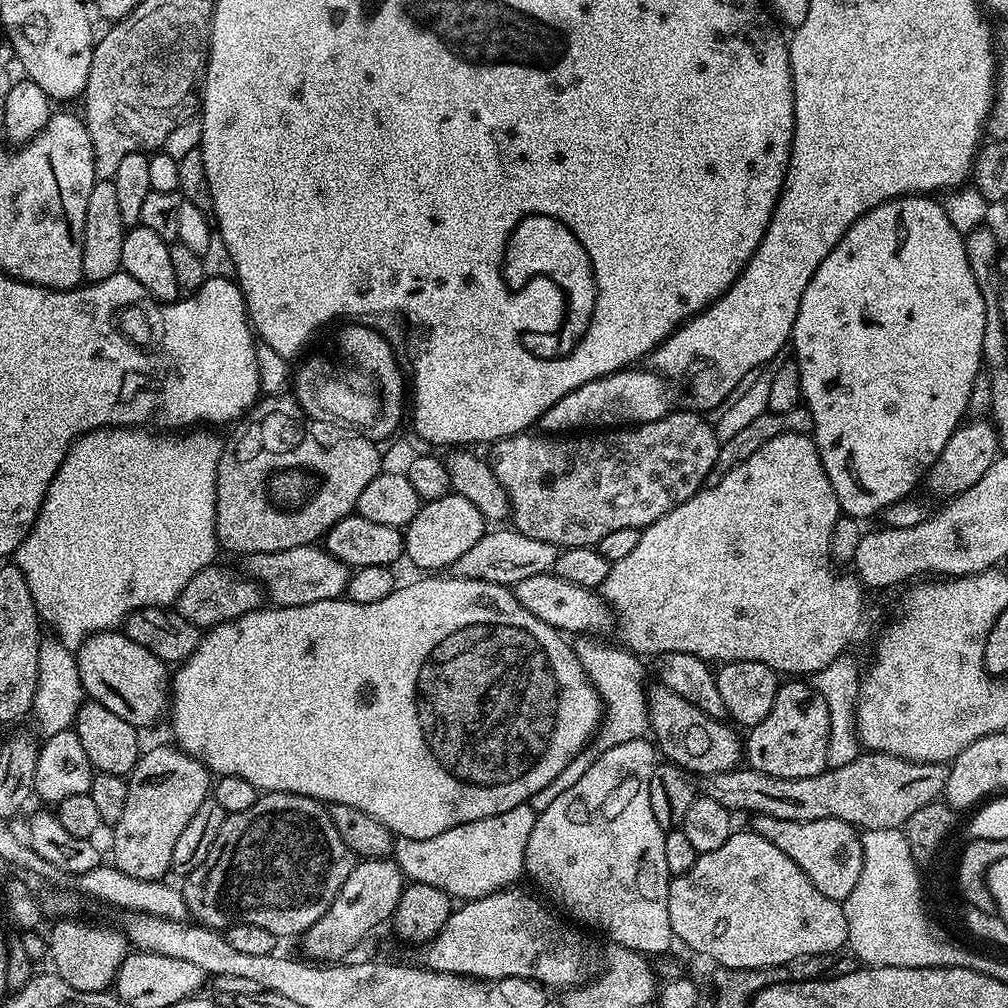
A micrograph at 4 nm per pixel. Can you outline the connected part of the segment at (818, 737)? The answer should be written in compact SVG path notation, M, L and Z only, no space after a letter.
M788 678L774 694L770 714L750 729L746 736L747 767L774 778L814 778L828 767L826 746L830 738L830 710L811 683L804 678Z

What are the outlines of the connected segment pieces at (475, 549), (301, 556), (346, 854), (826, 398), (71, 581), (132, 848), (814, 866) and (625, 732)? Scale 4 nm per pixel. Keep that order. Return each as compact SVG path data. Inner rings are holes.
M500 526L497 528L500 528L497 532L492 532L492 530L485 531L484 536L478 538L478 542L474 542L474 546L470 546L470 550L466 550L466 554L462 554L462 558L458 558L458 562L452 564L450 569L451 575L461 576L467 580L485 580L495 584L515 586L518 582L522 582L522 578L534 578L534 574L552 572L558 551L555 544L538 542L538 538L526 538L526 534L516 531L511 526Z
M307 544L281 552L267 552L247 557L251 579L264 589L267 599L281 608L306 606L310 602L339 600L347 593L350 569L323 547Z
M265 792L250 810L225 815L222 830L218 830L218 838L214 838L214 846L210 846L202 866L183 877L182 893L188 916L207 928L223 930L235 924L249 924L263 926L277 938L299 937L330 910L330 902L338 898L342 882L350 878L353 863L352 851L338 838L338 830L334 830L334 822L330 822L328 809L321 801L289 792Z
M928 194L899 196L887 200L870 210L826 254L822 266L810 278L798 306L798 318L792 327L790 348L793 348L794 359L800 368L800 389L804 391L803 403L814 418L812 432L816 449L820 451L822 466L834 486L834 494L840 503L843 515L857 518L864 516L879 517L885 508L890 507L905 497L911 497L916 491L916 483L925 479L932 463L942 454L946 442L955 434L965 419L968 410L968 399L974 378L982 370L982 330L986 330L986 302L982 302L982 290L970 270L970 262L964 245L965 237L946 218L946 210L939 199Z
M144 426L131 428L95 428L94 431L80 436L72 443L58 474L46 490L46 498L40 507L40 513L26 538L16 547L14 563L22 570L30 594L34 598L41 621L52 627L51 635L62 642L62 646L79 650L94 634L119 629L130 613L138 608L168 608L175 605L182 586L198 574L198 570L208 567L217 559L216 543L216 471L220 455L224 449L224 440L216 437L212 430L184 430L179 434L161 434Z
M171 743L160 744L157 748L141 751L134 770L129 772L128 793L126 794L126 810L122 818L111 829L112 832L112 860L111 863L122 872L130 874L130 878L157 880L167 877L172 867L174 846L190 823L190 818L198 811L198 806L210 798L214 783L213 773L200 760L195 760L186 752L181 752L179 747Z
M769 816L751 817L751 831L756 832L766 842L774 842L786 858L796 863L796 867L802 869L806 878L826 894L826 898L842 902L858 886L858 878L862 878L862 842L861 833L851 824L835 820L834 818L822 818L814 822L794 822L786 818L770 818Z
M588 634L577 635L571 641L578 662L582 662L582 670L587 674L596 693L600 695L602 719L596 729L596 735L592 737L588 747L578 753L566 766L566 770L562 770L562 774L558 774L558 778L554 778L554 782L550 782L550 786L542 786L542 790L538 790L538 794L532 796L530 803L537 814L546 810L546 806L550 806L550 802L554 802L554 798L559 798L566 790L570 790L570 786L574 786L574 782L578 782L578 778L582 778L582 774L586 774L586 770L590 770L592 761L600 753L610 750L622 742L639 740L649 731L648 693L646 683L644 684L645 661L636 653L629 652L627 648L613 644L603 644L600 638L593 638Z

